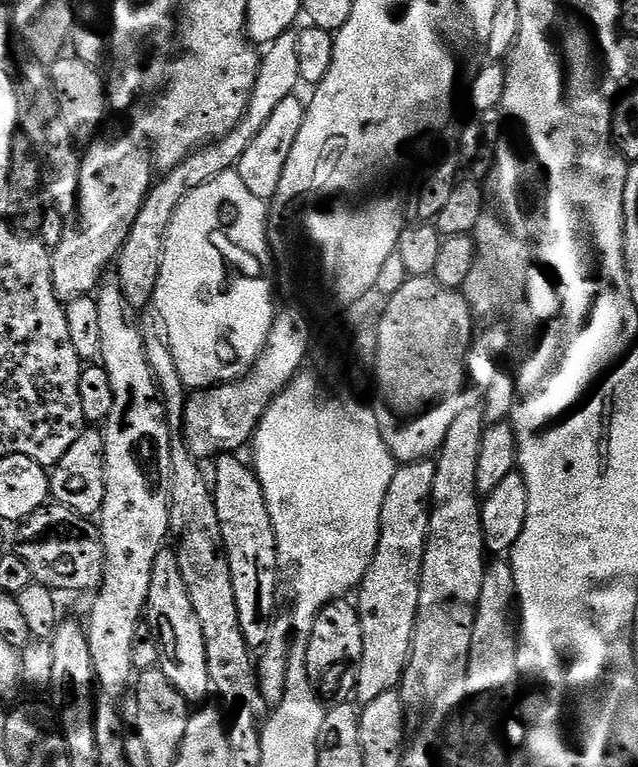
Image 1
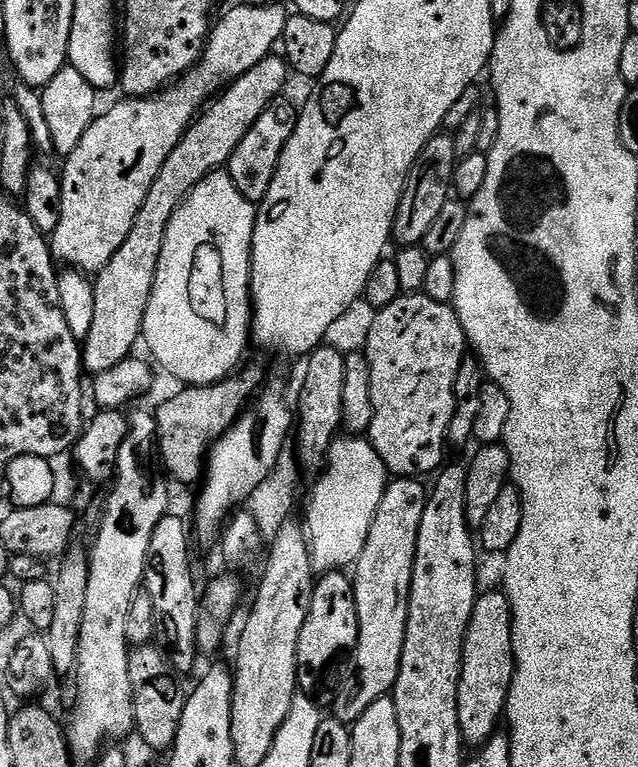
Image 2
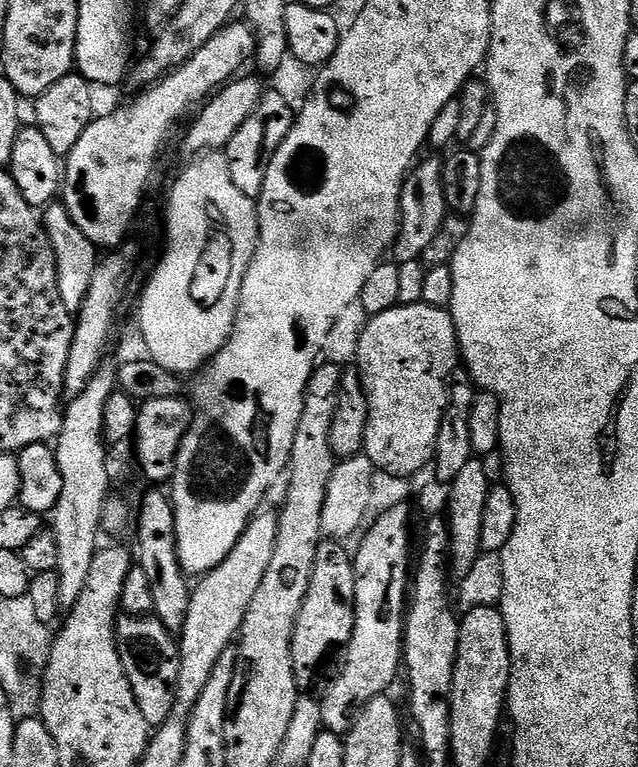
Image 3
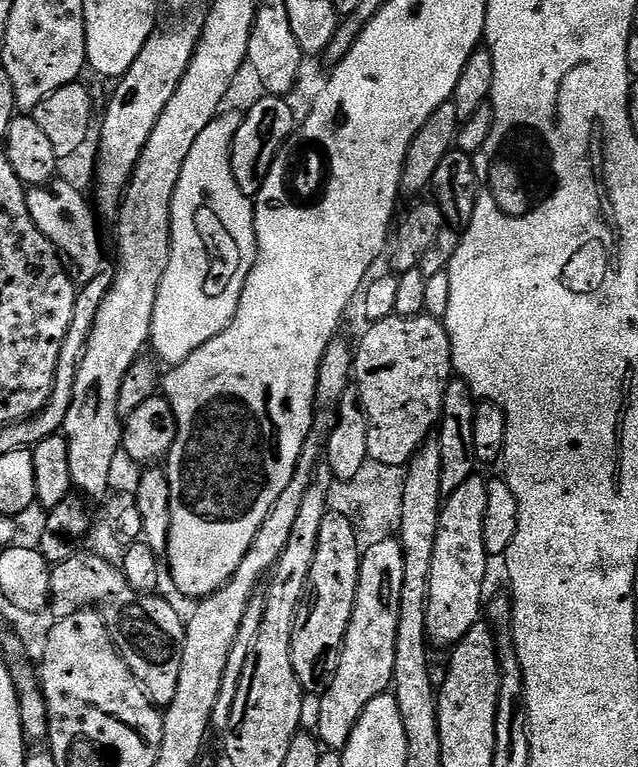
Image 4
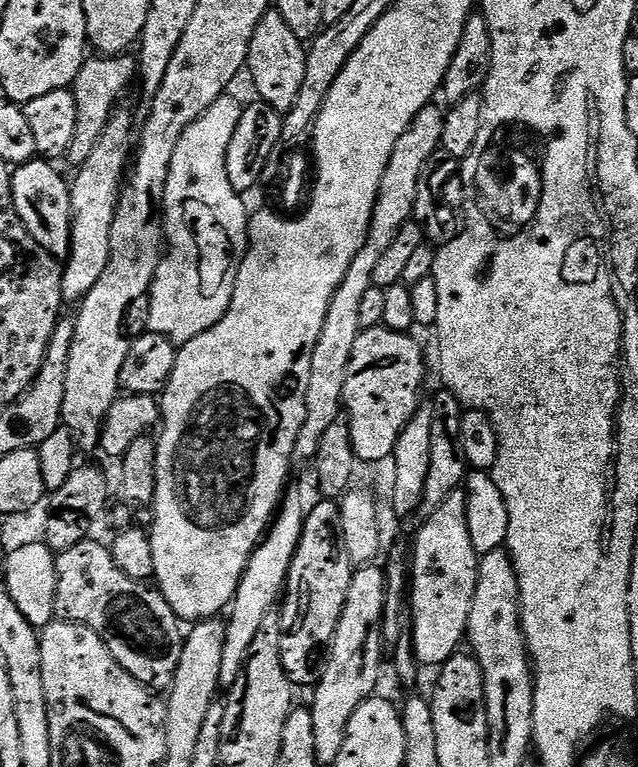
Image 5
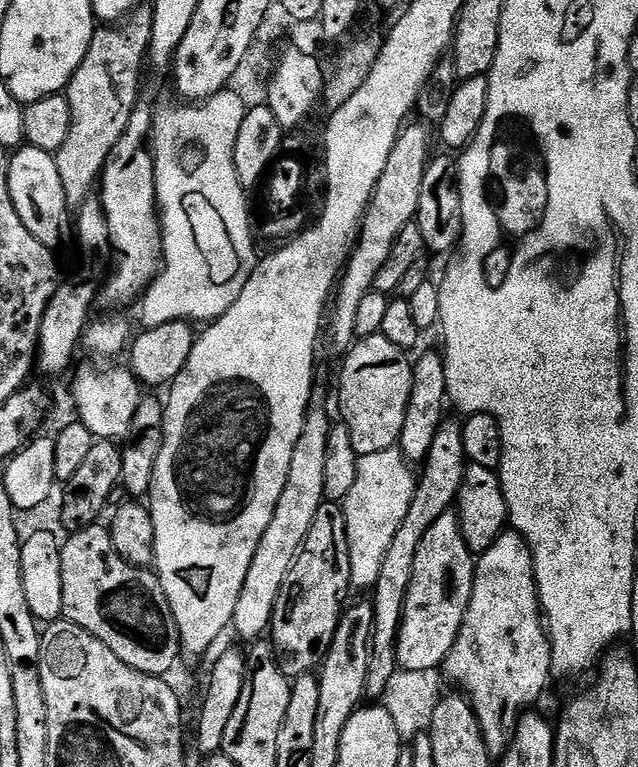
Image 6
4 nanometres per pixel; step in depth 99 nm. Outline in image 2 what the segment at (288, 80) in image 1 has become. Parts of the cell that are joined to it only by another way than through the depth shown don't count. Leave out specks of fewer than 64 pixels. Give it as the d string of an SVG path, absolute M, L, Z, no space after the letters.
M273 54L262 58L258 66L250 66L246 74L237 76L201 111L192 121L186 134L170 150L170 158L162 162L162 170L158 170L158 178L154 178L154 186L150 186L150 194L146 194L146 202L142 202L142 210L134 217L134 226L130 226L130 234L126 234L126 242L118 246L118 254L106 262L106 266L94 276L94 322L90 326L90 334L82 342L82 368L93 377L106 370L114 370L118 362L129 359L133 355L132 347L141 339L146 318L146 306L150 302L150 294L154 286L154 278L158 270L158 258L162 258L162 242L166 242L166 226L170 226L170 218L180 208L181 202L205 180L212 172L219 172L228 163L228 159L238 150L238 142L246 138L250 126L262 118L262 110L272 105L273 100L281 99L284 87L290 75L287 60L283 55Z

